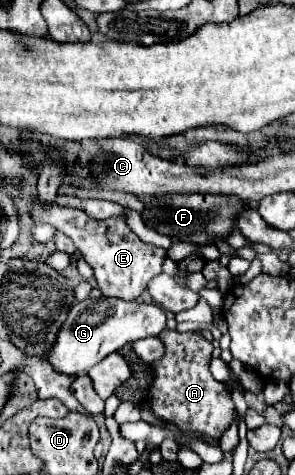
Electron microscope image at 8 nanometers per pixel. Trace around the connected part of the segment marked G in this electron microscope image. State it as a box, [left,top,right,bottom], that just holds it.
[44,299,166,375]

